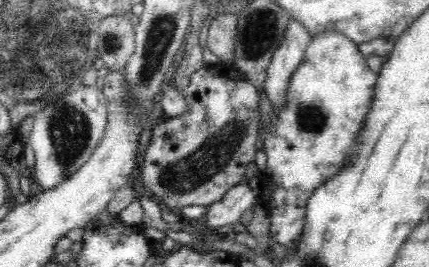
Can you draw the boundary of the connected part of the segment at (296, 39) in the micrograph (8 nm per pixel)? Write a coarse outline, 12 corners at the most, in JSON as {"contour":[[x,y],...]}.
{"contour":[[285,20],[263,82],[274,112],[285,106],[289,79],[303,61],[310,35]]}

